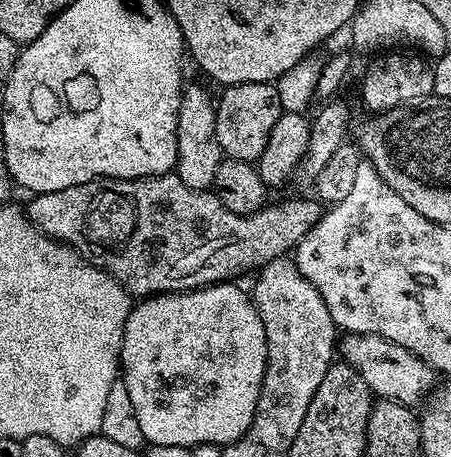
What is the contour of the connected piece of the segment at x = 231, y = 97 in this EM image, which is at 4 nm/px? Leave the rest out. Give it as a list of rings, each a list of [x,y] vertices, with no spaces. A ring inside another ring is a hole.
[[[270,81],[238,83],[227,86],[221,93],[224,94],[215,102],[214,131],[218,135],[218,147],[230,159],[259,162],[262,151],[266,151],[266,139],[270,139],[274,123],[278,123],[284,112],[275,84]]]

